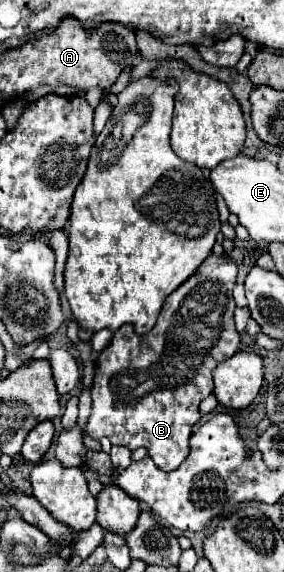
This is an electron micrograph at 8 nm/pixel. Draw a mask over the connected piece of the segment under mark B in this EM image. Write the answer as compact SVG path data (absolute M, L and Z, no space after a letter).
M210 254L194 276L168 296L156 326L148 334L140 336L132 326L122 326L114 332L110 344L96 358L94 384L90 388L92 414L88 420L88 434L92 438L106 436L112 444L126 446L128 450L146 448L150 458L162 470L176 470L182 464L190 450L188 440L192 428L200 420L198 406L208 394L212 394L212 370L240 350L240 336L234 328L236 304L232 298L236 274L238 266L228 254Z

